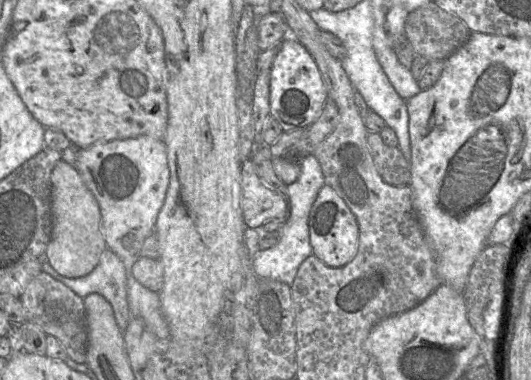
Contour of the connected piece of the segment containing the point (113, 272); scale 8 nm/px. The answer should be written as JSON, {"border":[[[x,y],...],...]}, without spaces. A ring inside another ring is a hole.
{"border":[[[105,249],[98,265],[86,276],[67,278],[56,272],[44,260],[46,274],[63,283],[81,298],[90,294],[103,296],[112,306],[116,323],[124,333],[130,322],[127,299],[128,268],[111,250]]]}

